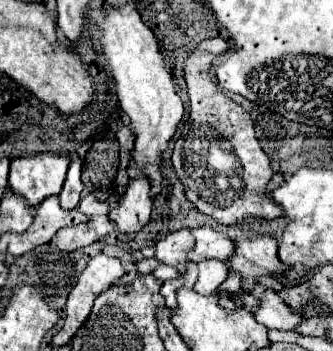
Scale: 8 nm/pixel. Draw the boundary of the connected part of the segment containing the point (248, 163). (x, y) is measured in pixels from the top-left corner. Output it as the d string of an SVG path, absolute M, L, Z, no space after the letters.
M222 38L200 42L184 62L184 78L190 96L190 116L174 142L172 164L184 184L188 200L220 224L238 224L250 218L278 218L282 208L266 196L266 184L272 178L270 160L258 144L250 114L232 102L210 78L212 60L228 50Z

